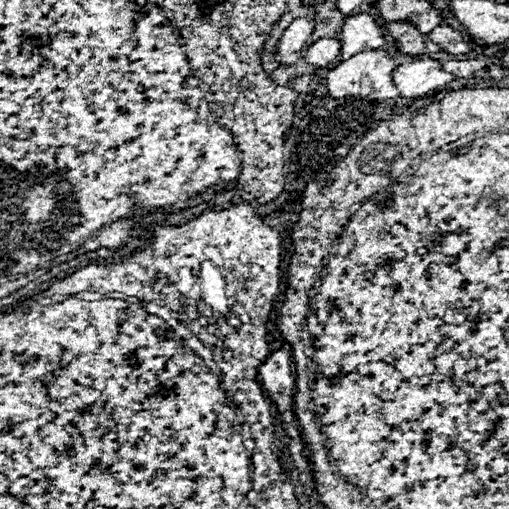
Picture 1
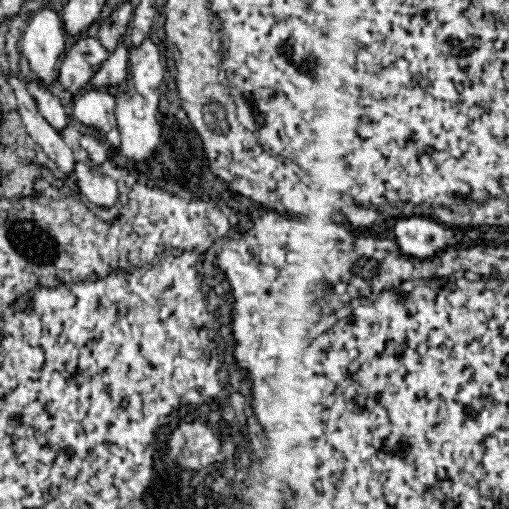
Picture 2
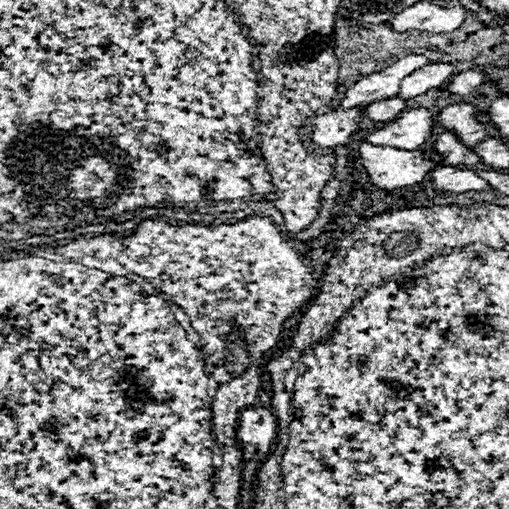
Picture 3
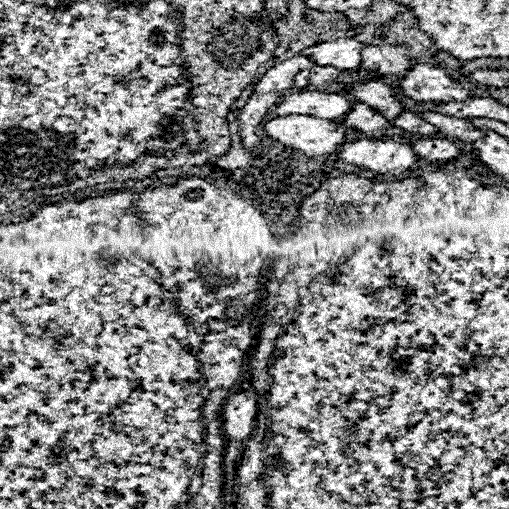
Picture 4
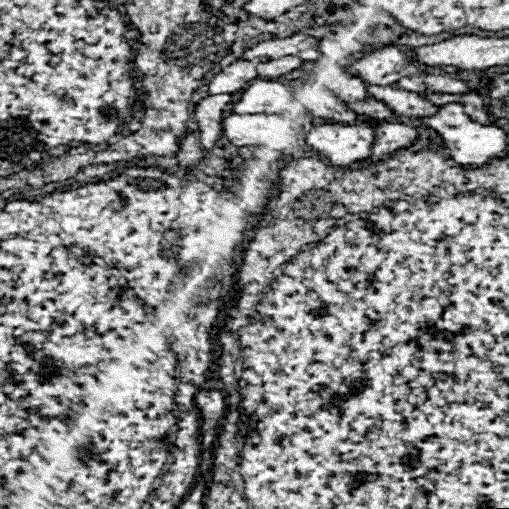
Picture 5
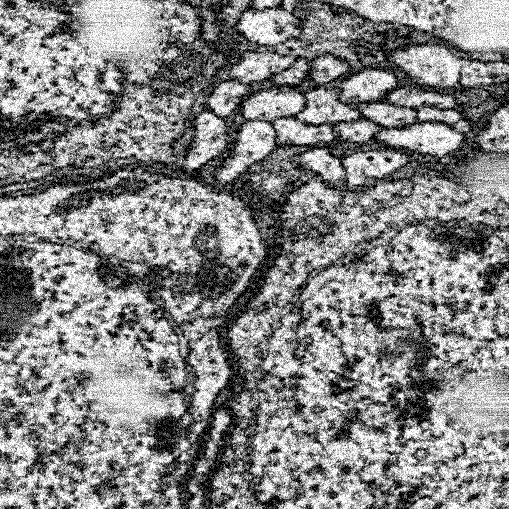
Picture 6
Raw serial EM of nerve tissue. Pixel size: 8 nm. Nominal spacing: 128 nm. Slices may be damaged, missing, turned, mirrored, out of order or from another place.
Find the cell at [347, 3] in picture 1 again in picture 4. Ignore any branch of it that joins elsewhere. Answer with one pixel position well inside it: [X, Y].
[346, 52]

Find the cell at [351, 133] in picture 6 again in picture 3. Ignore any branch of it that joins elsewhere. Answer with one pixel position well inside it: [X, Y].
[494, 153]

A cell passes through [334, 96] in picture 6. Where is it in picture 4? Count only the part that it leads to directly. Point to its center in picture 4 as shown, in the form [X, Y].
[383, 97]

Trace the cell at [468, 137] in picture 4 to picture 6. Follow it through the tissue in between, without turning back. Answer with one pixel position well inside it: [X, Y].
[386, 116]

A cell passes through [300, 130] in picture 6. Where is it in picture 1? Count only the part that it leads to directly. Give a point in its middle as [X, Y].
[409, 41]

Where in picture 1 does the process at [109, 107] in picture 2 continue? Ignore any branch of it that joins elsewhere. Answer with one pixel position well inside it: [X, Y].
[362, 32]

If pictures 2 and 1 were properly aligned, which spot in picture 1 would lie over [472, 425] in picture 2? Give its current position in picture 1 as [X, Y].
[100, 474]

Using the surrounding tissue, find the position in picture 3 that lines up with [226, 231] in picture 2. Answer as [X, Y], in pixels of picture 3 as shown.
[300, 237]

